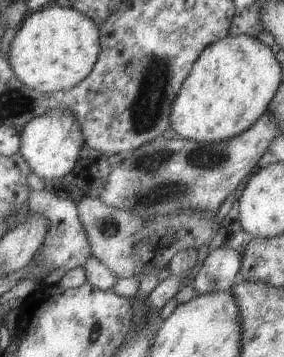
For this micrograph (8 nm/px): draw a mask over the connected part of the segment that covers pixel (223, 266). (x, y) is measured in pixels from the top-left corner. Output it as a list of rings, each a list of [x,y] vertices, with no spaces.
[[[227,245],[214,250],[205,258],[203,266],[194,278],[196,296],[213,292],[232,292],[236,274],[240,272],[242,253]]]

